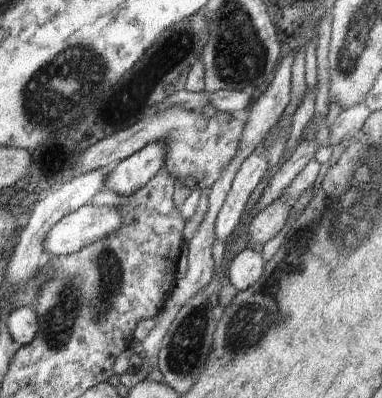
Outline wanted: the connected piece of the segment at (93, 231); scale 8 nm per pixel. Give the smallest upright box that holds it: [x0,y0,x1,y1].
[43,204,123,257]

